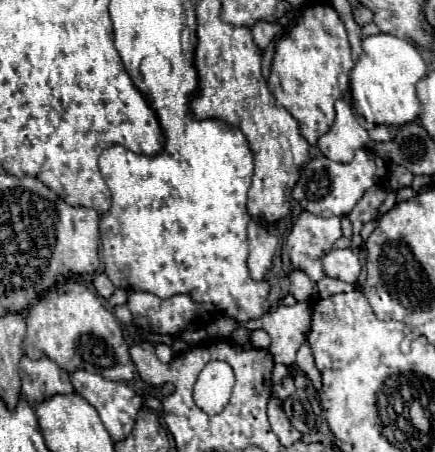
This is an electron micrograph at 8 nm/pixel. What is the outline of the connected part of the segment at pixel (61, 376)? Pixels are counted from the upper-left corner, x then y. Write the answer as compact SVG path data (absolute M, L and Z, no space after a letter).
M27 356L21 358L19 364L21 372L21 392L27 402L39 404L55 394L73 394L75 388L67 372L63 372L53 360L29 360Z

